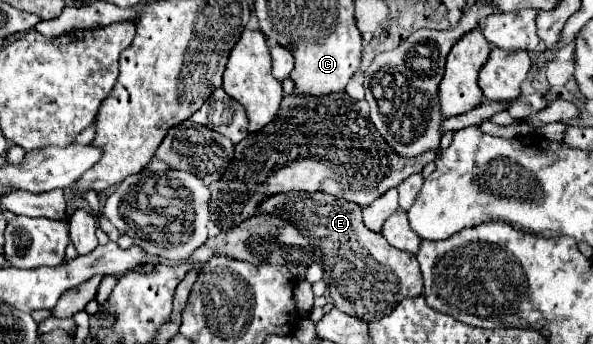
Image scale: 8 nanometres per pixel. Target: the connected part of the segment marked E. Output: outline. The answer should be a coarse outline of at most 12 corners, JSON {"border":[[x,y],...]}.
{"border":[[322,191],[270,195],[206,247],[248,263],[314,261],[366,323],[422,293],[416,255]]}

